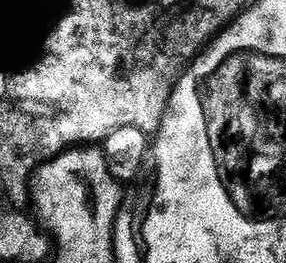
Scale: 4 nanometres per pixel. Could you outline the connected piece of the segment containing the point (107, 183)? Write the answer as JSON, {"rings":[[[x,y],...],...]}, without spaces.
{"rings":[[[73,148],[35,171],[30,198],[32,194],[36,201],[35,217],[47,227],[53,239],[72,242],[82,237],[101,237],[105,240],[112,218],[122,213],[120,189],[121,183],[111,175],[103,149]]]}

